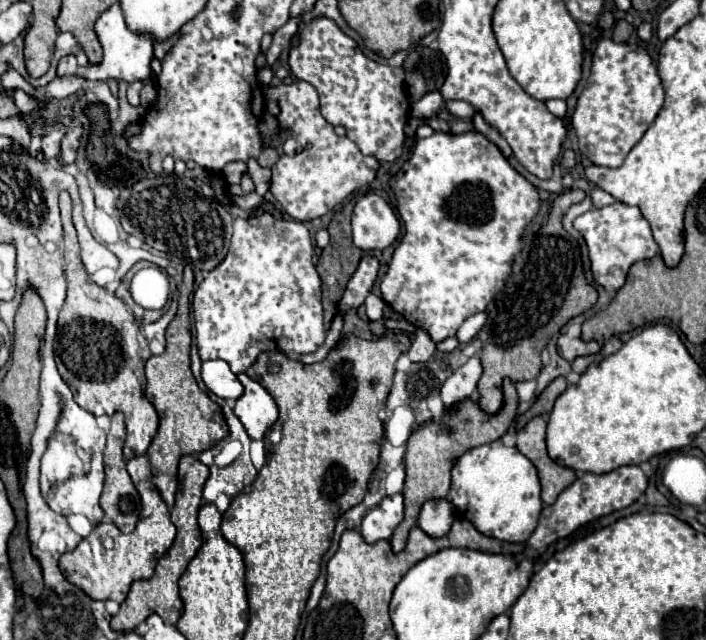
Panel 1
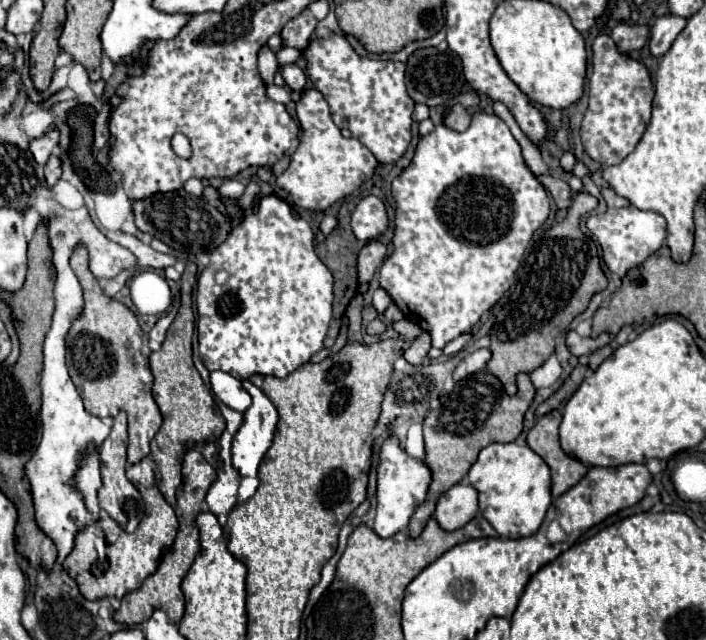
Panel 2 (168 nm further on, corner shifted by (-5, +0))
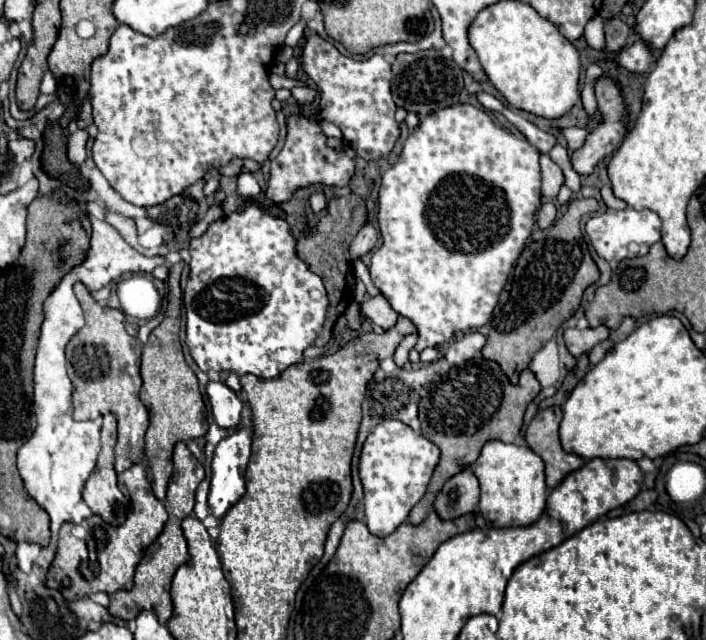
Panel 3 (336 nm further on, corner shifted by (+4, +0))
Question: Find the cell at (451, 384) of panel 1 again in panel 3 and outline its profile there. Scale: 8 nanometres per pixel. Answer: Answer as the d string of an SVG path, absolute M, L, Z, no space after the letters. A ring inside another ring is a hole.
M466 333L446 349L446 359L450 365L462 365L464 361L472 359L484 347L484 343L486 337L482 333Z

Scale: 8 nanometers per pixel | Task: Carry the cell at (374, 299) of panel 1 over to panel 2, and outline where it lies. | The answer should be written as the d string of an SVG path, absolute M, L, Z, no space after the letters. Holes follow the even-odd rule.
M377 289L375 293L373 293L373 307L377 309L377 313L379 315L383 315L385 313L385 309L389 307L389 303L391 303L391 297L387 295L387 291L385 289Z

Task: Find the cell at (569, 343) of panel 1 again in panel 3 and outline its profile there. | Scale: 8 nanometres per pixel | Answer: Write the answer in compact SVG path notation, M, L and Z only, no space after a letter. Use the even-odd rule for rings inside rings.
M598 325L596 329L588 327L584 331L580 331L580 329L566 329L564 331L564 341L566 341L568 351L574 357L580 357L582 353L588 353L596 343L608 339L608 335L610 335L610 329L606 325Z

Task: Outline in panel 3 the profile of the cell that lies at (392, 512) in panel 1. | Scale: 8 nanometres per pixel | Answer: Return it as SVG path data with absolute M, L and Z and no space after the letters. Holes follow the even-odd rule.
M398 419L382 421L372 429L364 441L358 463L360 481L364 487L366 525L372 535L386 537L408 519L410 509L422 499L438 461L440 449L422 433L412 431L412 427Z

